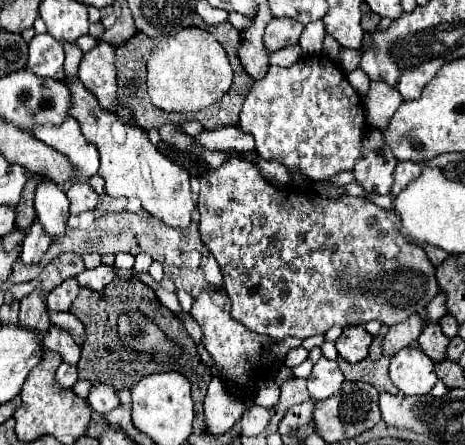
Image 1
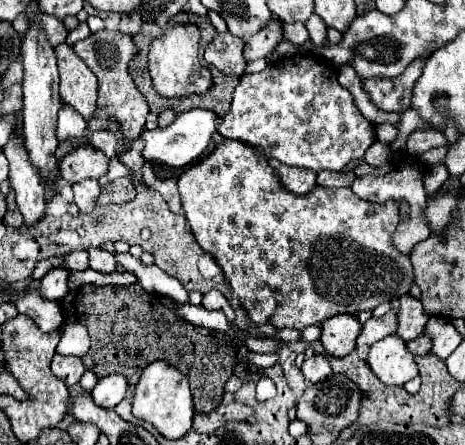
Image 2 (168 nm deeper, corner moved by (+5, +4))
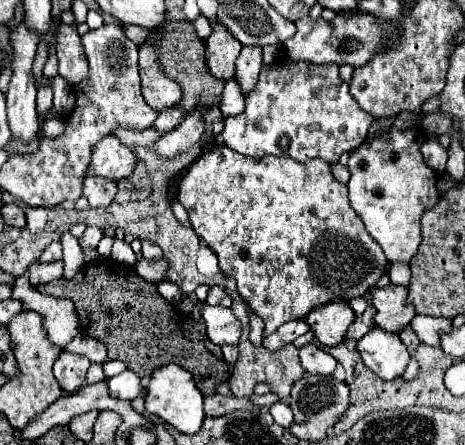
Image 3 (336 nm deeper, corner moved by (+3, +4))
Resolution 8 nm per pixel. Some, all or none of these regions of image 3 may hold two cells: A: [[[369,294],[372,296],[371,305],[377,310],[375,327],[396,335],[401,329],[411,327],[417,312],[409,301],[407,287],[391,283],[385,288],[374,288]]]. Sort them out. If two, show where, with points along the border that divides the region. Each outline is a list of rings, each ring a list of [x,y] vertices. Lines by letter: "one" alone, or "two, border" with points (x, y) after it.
A: one

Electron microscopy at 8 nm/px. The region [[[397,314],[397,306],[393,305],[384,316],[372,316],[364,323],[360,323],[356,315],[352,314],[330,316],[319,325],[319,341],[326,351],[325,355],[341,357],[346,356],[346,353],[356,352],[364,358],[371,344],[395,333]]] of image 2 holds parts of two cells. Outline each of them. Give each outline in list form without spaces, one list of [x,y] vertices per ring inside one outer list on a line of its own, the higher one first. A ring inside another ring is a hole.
[[[393,305],[384,316],[366,319],[362,323],[362,331],[356,337],[356,353],[359,357],[364,358],[367,355],[367,348],[374,342],[382,340],[383,337],[393,335],[397,329],[397,306]]]
[[[338,314],[323,320],[319,325],[321,342],[325,355],[329,357],[346,356],[346,353],[356,352],[356,337],[362,331],[362,323],[356,315]]]

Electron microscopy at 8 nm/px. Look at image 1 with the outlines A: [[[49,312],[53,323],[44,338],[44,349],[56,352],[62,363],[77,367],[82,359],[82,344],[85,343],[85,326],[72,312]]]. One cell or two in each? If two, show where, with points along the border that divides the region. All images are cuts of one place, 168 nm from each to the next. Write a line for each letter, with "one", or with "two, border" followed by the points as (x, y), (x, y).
A: two, border (53, 326), (66, 330), (80, 347)

